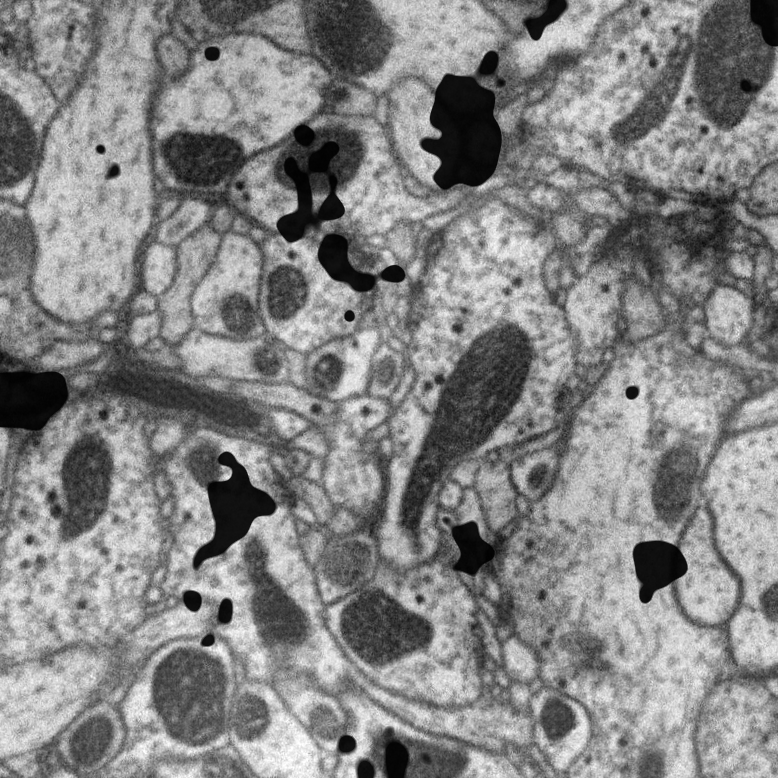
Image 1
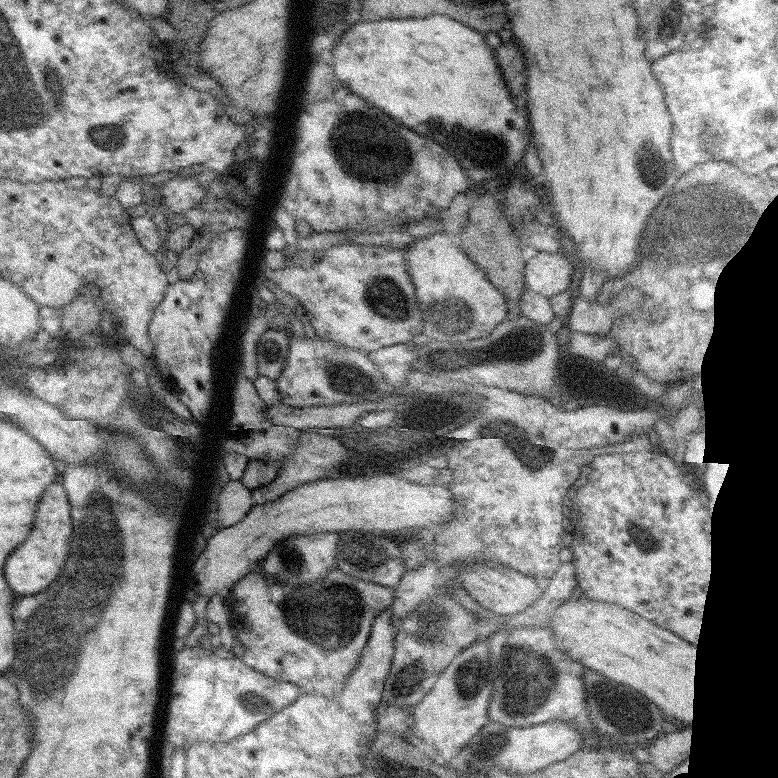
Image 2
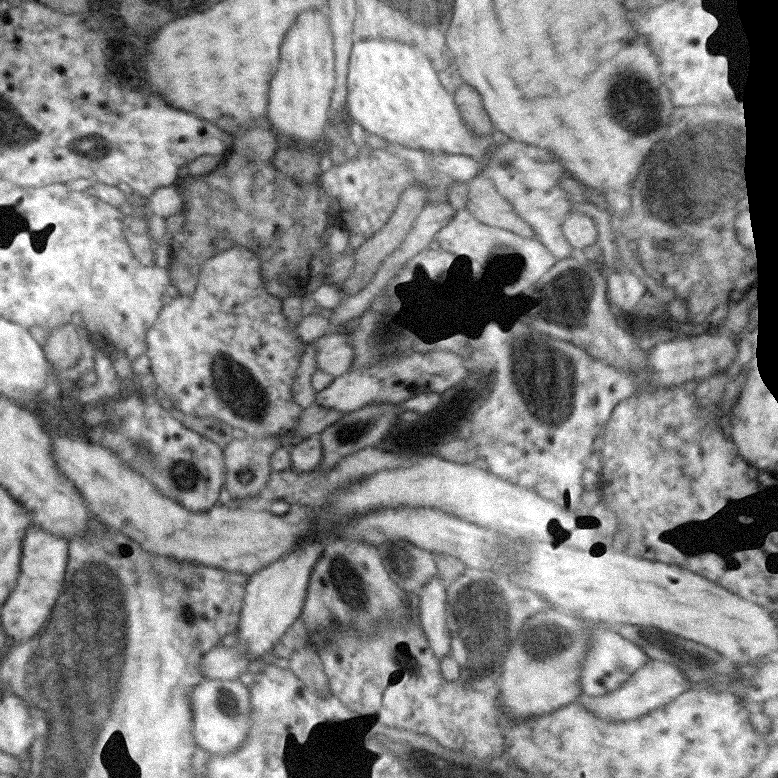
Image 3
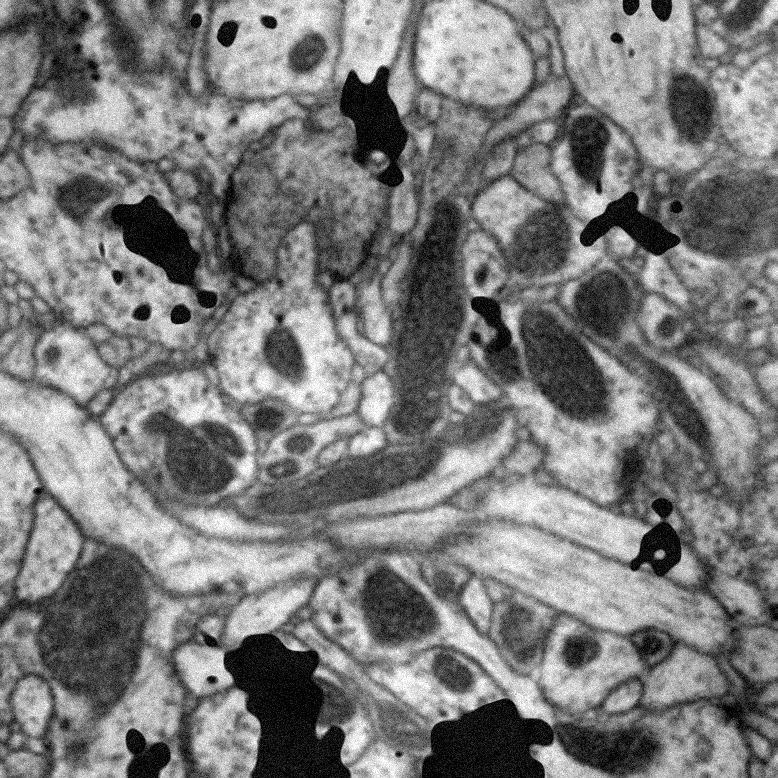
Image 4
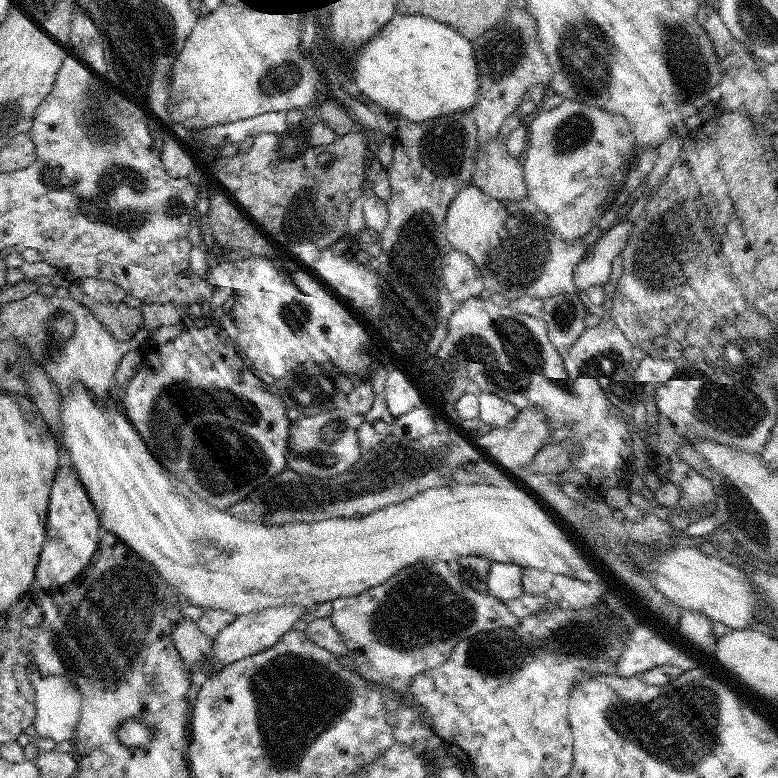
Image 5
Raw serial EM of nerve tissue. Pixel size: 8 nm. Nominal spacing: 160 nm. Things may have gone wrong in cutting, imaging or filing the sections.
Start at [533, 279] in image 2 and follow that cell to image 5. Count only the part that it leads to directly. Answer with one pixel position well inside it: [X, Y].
[596, 268]

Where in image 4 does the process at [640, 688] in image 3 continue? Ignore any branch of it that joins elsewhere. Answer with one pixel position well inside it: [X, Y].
[688, 675]

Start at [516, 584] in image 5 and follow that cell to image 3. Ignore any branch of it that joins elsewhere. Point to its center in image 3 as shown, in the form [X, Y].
[432, 600]

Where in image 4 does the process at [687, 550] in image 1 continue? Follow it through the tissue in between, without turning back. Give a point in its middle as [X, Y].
[55, 544]

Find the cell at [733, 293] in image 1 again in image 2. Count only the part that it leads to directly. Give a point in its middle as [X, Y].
[11, 315]

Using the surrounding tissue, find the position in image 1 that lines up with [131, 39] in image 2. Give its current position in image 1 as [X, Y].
[588, 39]

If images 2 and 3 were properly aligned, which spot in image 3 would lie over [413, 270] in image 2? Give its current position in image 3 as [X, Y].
[459, 249]

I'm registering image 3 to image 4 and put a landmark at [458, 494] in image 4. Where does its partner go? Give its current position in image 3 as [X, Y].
[415, 487]

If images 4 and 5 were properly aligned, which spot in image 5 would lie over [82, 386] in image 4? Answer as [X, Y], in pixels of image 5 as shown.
[92, 350]

